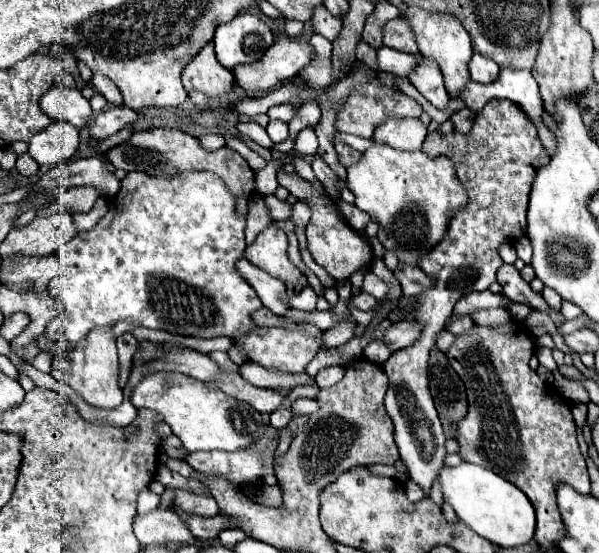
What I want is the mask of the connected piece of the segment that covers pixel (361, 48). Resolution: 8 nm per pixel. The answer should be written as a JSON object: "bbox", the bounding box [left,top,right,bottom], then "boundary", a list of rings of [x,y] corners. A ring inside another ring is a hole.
{"bbox":[356,41,380,73],"boundary":[[[360,41],[356,48],[356,58],[358,61],[370,66],[376,73],[380,73],[376,62],[376,49],[363,41]]]}

